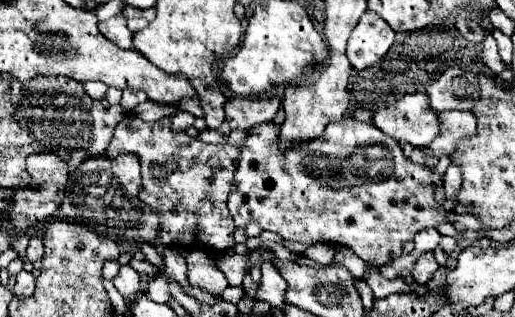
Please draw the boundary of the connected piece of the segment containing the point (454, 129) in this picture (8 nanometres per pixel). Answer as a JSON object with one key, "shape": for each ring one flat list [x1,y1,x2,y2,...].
{"shape":[[446,110,438,114,438,122,440,122,438,136,428,146,424,146,434,156,442,154,450,156,456,140,462,140,464,136,472,136,472,132,476,132,476,120,472,112]]}

